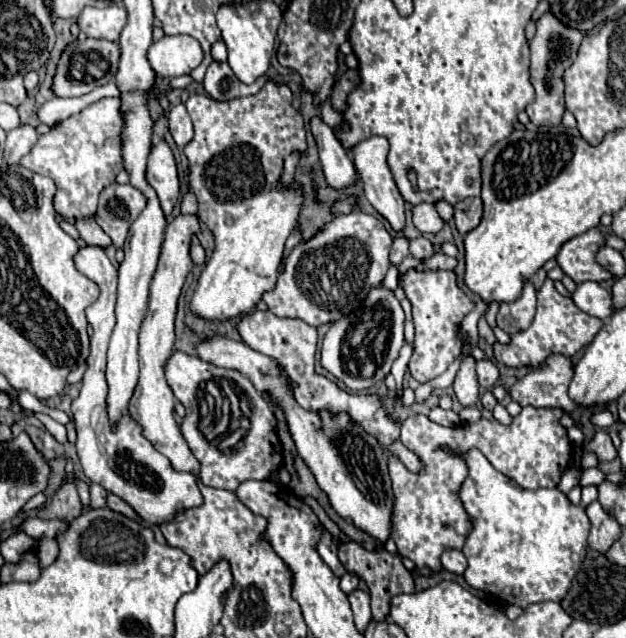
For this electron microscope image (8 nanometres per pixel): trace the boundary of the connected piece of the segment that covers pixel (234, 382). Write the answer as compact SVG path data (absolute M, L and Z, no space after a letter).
M174 350L166 364L166 382L186 408L182 436L200 460L200 478L206 486L234 492L246 480L270 480L278 472L282 444L276 434L276 418L250 378Z

